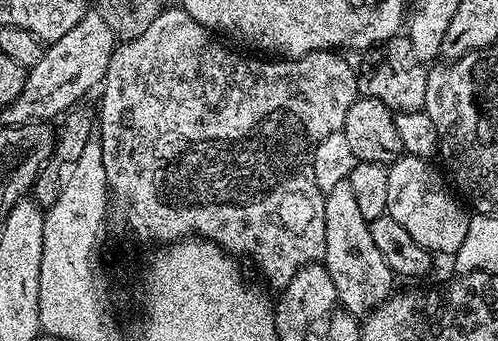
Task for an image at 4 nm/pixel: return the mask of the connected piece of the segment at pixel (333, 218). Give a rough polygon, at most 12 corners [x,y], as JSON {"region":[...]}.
{"region":[[353,185],[325,192],[338,306],[366,317],[392,294]]}

